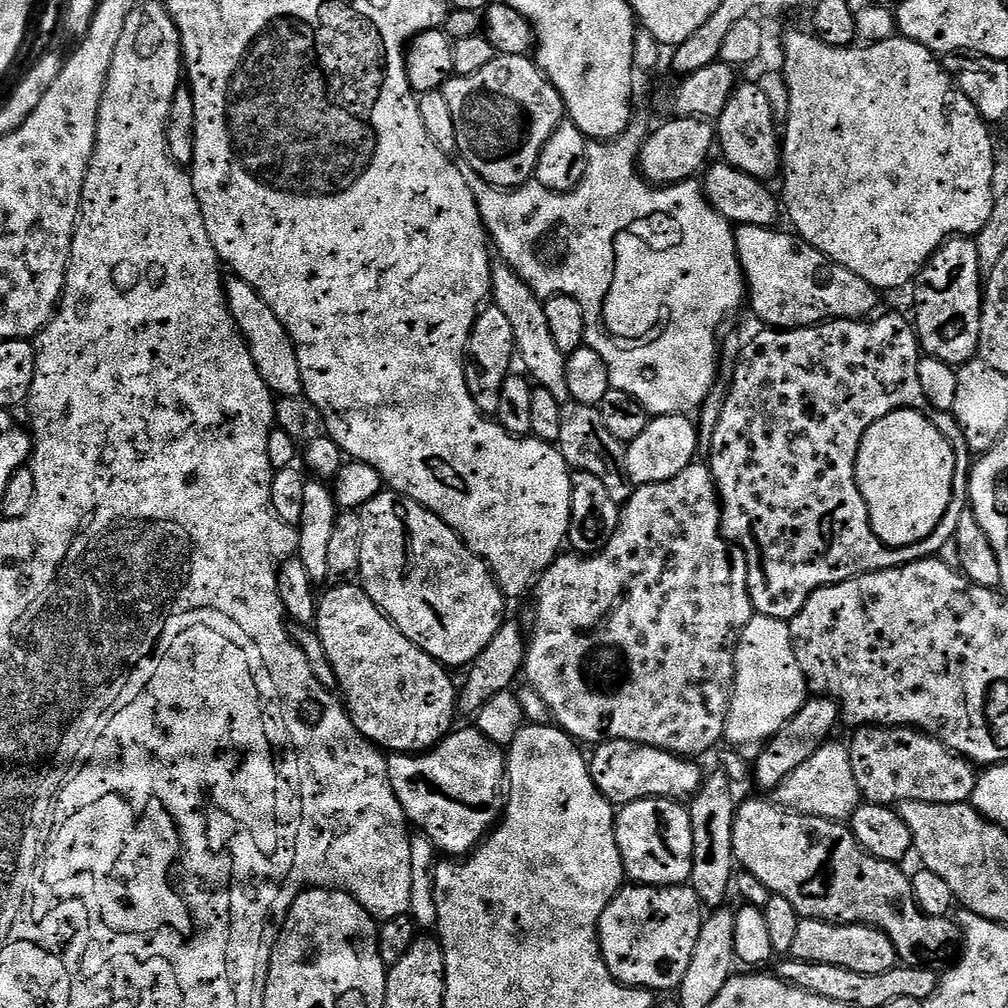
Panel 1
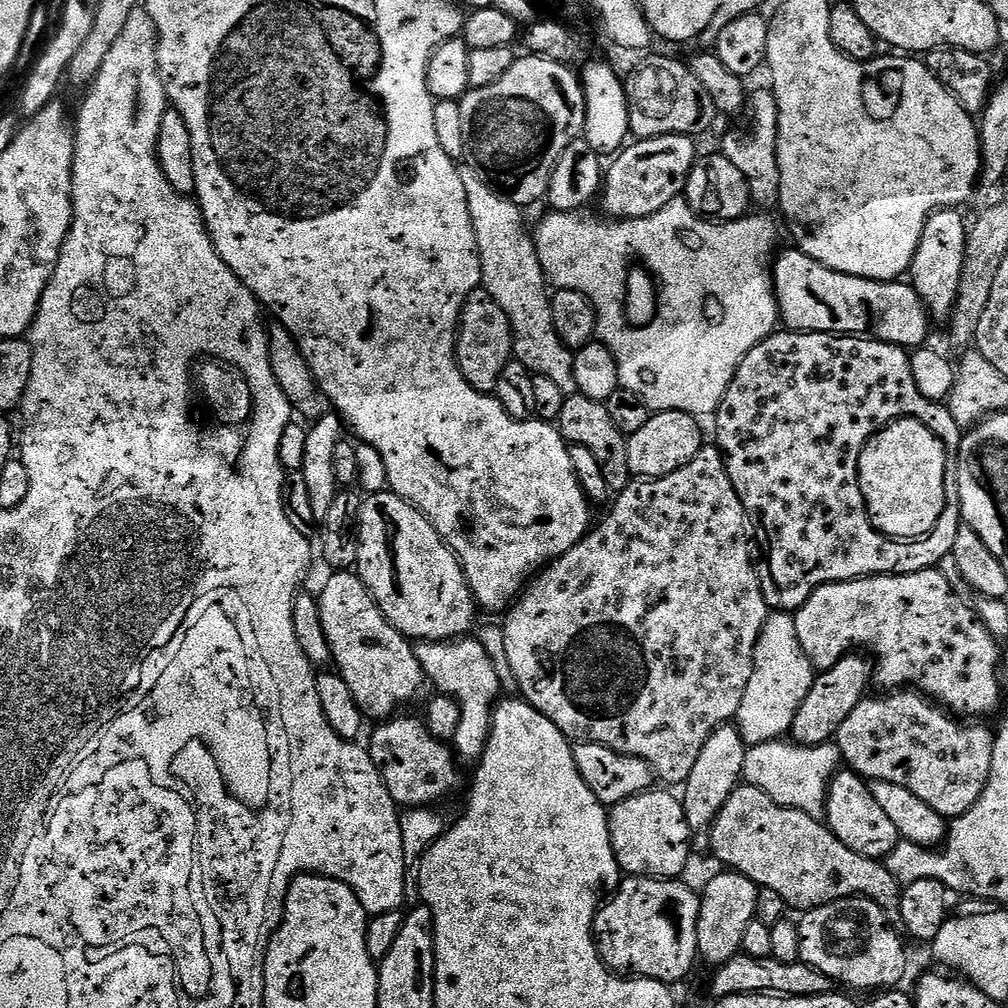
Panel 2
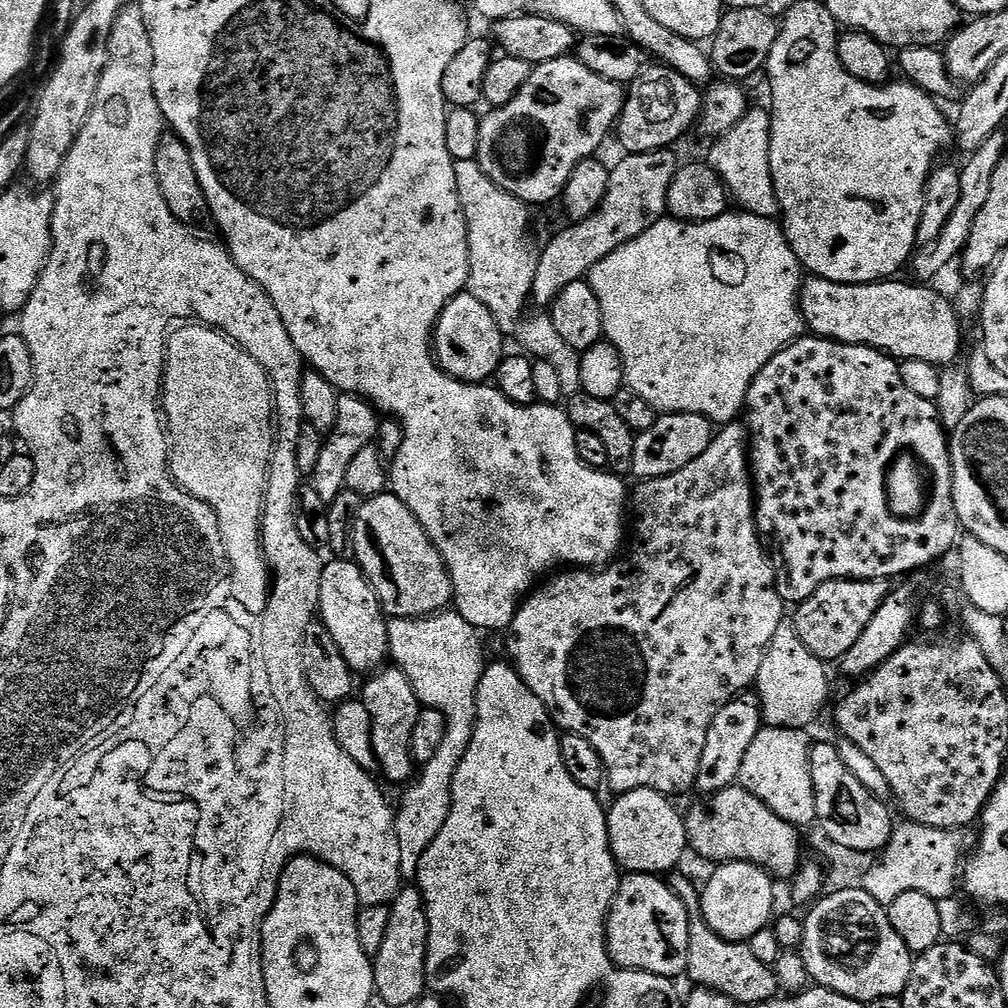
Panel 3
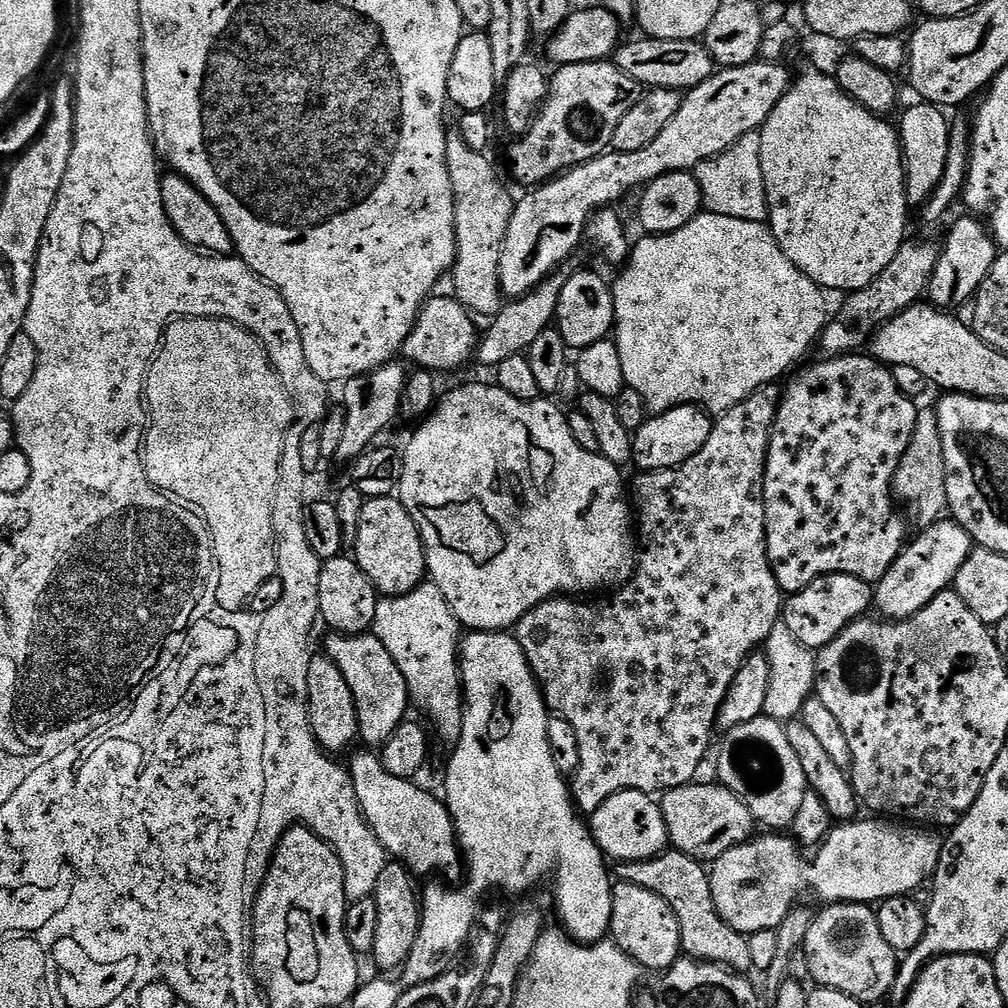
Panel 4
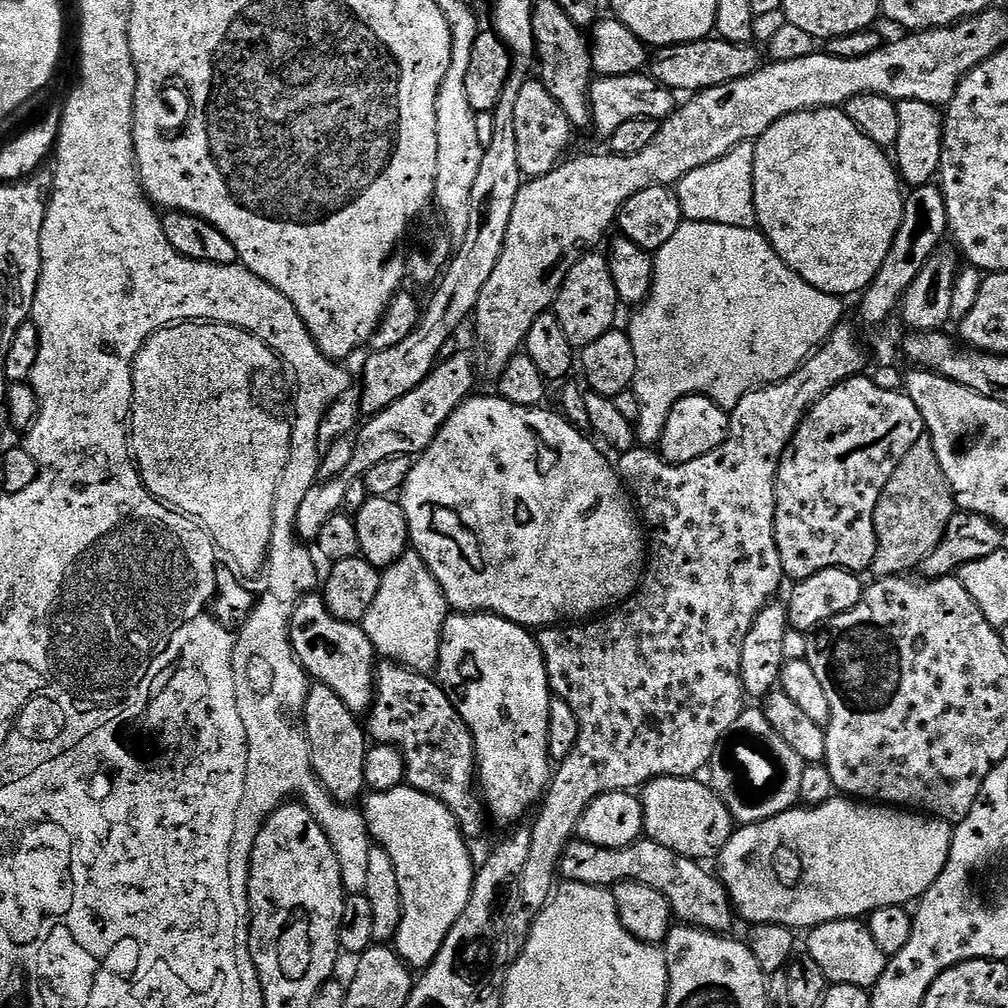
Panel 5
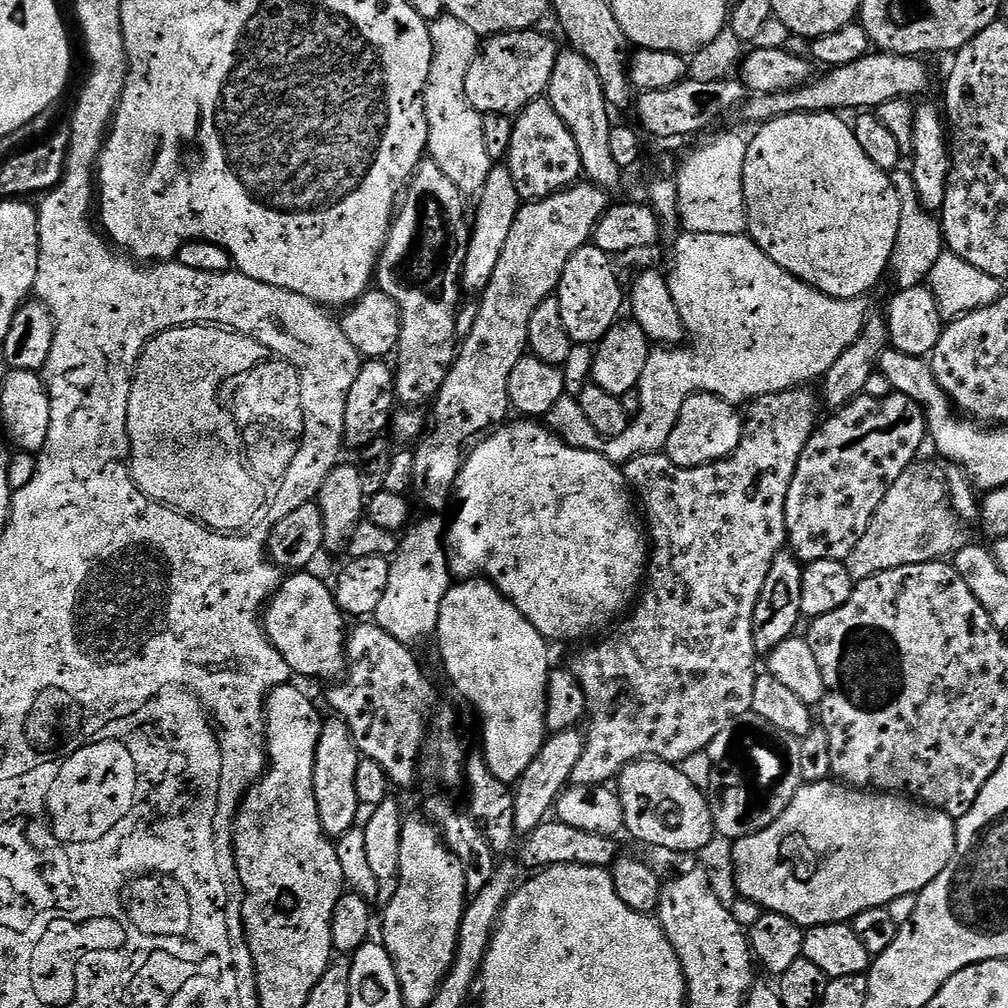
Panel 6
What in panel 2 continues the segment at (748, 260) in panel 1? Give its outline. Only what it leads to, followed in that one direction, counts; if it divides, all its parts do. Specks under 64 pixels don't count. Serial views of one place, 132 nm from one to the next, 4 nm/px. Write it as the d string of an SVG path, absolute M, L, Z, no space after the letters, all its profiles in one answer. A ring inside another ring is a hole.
M789 246L771 265L772 288L780 307L785 329L794 332L834 332L867 334L905 350L915 350L925 343L930 317L911 283L890 280L867 280L842 274L814 262L795 246Z

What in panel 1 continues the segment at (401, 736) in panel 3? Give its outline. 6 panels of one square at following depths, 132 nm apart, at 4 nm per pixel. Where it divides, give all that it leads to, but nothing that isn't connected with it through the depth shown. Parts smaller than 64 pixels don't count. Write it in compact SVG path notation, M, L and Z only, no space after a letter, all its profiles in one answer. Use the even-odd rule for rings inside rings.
M475 726L464 728L461 732L459 730L449 732L448 736L427 754L392 754L387 757L387 762L390 786L402 806L402 810L408 816L409 825L413 829L419 830L426 838L430 838L430 842L436 848L437 853L443 854L445 857L467 857L468 853L477 847L483 841L484 837L496 827L498 821L504 815L504 806L506 803L506 752L501 745L495 744L490 738L486 738L486 734L482 734L480 729Z

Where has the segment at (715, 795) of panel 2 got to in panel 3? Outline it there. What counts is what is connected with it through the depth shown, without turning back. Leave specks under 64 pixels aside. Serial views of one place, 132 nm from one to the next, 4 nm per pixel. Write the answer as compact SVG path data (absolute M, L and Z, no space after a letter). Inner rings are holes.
M755 691L741 692L710 722L710 730L706 730L706 747L702 749L702 762L698 762L695 791L700 794L720 792L723 788L731 788L739 781L742 770L742 758L746 758L746 750L750 750L750 742L759 734L762 727L760 715L760 698Z

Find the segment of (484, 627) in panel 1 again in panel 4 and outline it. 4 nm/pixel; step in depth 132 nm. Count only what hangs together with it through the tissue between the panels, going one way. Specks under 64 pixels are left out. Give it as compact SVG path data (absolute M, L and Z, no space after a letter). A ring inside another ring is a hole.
M395 495L365 499L358 521L354 559L381 597L401 596L425 583L428 563L420 531L414 518L404 509L404 503Z

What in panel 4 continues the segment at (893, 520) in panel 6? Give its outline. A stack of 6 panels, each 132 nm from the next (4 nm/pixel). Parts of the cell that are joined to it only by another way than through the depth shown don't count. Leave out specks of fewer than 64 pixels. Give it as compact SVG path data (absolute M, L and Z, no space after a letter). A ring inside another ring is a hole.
M934 418L917 419L914 434L910 438L910 446L906 446L906 454L902 454L896 476L892 479L895 499L901 505L904 503L916 515L920 526L935 524L948 512L945 484L945 448L942 446L941 426Z

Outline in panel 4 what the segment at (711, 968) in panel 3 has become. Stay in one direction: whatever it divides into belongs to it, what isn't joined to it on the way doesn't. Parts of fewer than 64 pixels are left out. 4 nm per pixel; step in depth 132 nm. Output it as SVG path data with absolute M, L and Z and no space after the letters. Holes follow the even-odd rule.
M665 850L659 856L649 860L629 860L621 863L619 868L619 879L623 883L642 886L646 890L654 890L654 894L658 894L658 898L666 898L670 910L674 910L674 918L678 918L680 951L687 959L701 960L704 964L721 964L723 968L730 968L741 974L747 973L752 968L748 936L734 930L734 926L730 926L716 913L714 894L712 893L712 878L709 869L701 861L695 860L693 856L688 856L684 852Z

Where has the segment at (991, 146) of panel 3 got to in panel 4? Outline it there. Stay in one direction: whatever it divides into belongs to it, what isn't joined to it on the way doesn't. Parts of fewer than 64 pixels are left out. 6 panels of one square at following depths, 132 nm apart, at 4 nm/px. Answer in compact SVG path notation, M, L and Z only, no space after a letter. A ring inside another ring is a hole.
M912 238L905 239L904 245L898 250L898 254L894 254L894 262L890 262L890 266L886 266L886 270L882 270L882 274L878 274L878 278L874 278L874 282L870 282L870 286L851 293L845 299L848 301L841 306L836 320L829 319L825 323L824 331L820 333L819 347L824 347L828 356L846 356L855 353L857 350L863 349L860 347L864 343L864 347L869 343L870 337L877 329L893 320L899 312L906 311L912 304L921 303L925 299L930 286L930 278L934 278L934 270L938 265L940 251L941 245L939 243L931 244L930 241L924 240L921 244L915 244Z

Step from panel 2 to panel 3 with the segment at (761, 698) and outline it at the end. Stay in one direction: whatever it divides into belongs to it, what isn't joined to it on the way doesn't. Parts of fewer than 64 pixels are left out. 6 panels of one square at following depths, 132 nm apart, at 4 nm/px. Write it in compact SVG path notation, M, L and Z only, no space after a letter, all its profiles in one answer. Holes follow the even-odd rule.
M785 622L778 626L778 634L770 642L766 650L766 658L762 658L762 670L758 670L758 678L754 691L760 698L760 715L763 723L770 728L803 728L807 729L820 716L824 703L828 700L828 672L825 661L820 660L806 646L802 646L802 638L798 638L795 627Z

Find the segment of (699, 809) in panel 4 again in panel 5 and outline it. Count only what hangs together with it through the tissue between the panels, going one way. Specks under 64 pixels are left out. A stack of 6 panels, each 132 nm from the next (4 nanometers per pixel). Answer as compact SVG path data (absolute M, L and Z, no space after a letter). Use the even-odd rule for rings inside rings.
M663 776L644 785L639 797L644 808L644 830L647 839L666 846L692 860L707 861L707 856L719 857L732 837L732 812L707 783L699 784L696 778Z

